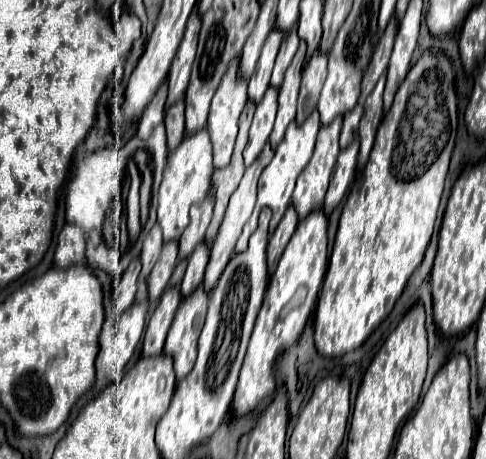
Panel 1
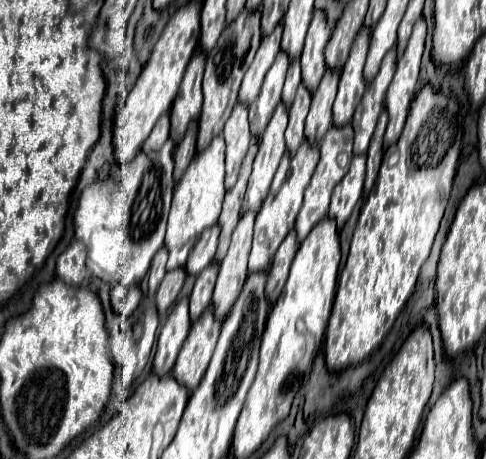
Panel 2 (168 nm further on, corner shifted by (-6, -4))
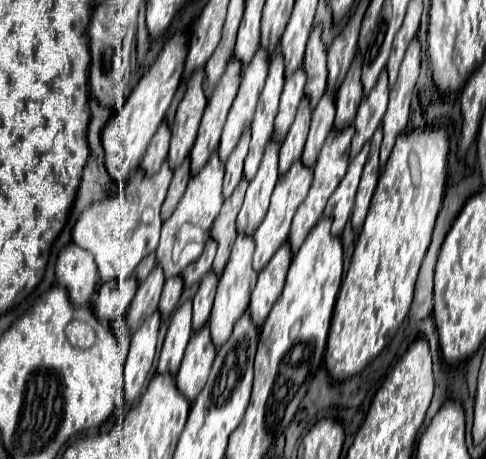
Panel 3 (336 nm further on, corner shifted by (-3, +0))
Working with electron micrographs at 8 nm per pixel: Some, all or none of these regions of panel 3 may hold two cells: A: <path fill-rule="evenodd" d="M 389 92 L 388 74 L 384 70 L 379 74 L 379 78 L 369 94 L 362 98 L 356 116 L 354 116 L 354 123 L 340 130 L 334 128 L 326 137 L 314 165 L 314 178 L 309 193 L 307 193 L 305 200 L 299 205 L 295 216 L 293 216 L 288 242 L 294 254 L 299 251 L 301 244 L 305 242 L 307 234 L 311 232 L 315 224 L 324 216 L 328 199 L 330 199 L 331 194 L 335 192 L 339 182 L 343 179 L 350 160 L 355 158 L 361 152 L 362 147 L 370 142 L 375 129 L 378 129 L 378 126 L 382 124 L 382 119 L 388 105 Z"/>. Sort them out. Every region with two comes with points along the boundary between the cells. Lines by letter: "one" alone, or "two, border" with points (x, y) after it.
A: two, border (353, 125), (354, 134), (349, 143), (350, 159)

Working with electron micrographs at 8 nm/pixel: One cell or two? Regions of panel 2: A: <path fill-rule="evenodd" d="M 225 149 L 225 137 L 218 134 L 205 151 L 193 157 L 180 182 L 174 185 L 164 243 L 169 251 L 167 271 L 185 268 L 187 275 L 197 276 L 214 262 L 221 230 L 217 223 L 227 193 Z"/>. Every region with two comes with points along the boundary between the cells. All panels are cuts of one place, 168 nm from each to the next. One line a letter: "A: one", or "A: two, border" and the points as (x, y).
A: two, border (217, 224), (209, 226), (196, 240), (190, 249), (185, 267)

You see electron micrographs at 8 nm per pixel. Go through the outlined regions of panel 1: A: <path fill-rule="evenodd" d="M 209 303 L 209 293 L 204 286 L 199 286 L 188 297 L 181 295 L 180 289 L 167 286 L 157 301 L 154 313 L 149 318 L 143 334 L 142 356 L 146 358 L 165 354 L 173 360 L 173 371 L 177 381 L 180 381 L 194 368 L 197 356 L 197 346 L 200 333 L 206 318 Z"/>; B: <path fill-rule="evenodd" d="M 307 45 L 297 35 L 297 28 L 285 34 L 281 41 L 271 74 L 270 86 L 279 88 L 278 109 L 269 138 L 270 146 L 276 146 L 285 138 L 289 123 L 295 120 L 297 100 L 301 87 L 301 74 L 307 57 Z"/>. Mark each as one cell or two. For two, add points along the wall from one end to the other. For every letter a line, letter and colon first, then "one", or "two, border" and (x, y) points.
A: two, border (183, 297), (165, 336), (163, 353)
B: two, border (301, 40), (286, 67), (279, 87)

